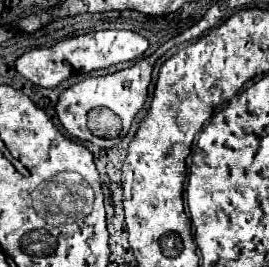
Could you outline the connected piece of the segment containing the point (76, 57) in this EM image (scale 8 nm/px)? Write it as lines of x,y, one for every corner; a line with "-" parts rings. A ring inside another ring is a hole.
95,31
95,33
81,35
81,37
63,39
57,45
47,47
47,49
31,49
31,51
23,53
17,59
17,71
31,83
53,89
77,71
91,73
91,71
105,69
105,67
111,67
117,63
133,61
133,59
141,57
147,51
147,47
149,47
147,39
133,31

